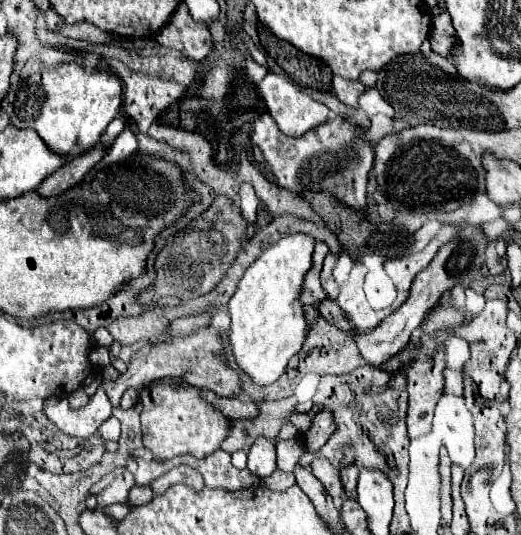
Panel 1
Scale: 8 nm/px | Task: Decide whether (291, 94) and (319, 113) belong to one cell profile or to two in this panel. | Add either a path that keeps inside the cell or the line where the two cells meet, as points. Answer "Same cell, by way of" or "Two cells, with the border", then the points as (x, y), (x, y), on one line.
Same cell, by way of (301, 106)

